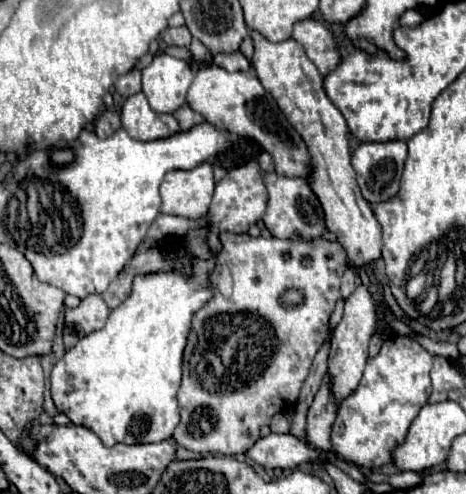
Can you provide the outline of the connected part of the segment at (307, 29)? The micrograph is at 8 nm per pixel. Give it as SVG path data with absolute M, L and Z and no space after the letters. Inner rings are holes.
M303 19L293 29L293 39L303 45L307 57L317 65L321 75L327 75L341 61L335 33L325 21Z

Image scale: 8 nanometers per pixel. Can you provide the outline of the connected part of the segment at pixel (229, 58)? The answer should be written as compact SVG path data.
M233 53L233 55L215 55L213 57L213 63L217 67L223 67L227 71L249 71L251 63L248 59L245 59L243 53Z

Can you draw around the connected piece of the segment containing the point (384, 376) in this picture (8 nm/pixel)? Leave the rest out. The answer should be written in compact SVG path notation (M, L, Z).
M389 337L377 357L367 359L363 379L357 391L339 407L331 431L333 449L349 463L373 469L391 461L391 451L407 435L411 421L417 417L431 395L429 371L433 355L409 337Z

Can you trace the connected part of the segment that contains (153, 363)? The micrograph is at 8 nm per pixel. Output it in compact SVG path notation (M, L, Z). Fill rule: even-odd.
M195 261L193 277L183 277L179 273L153 273L137 277L133 281L131 295L109 313L105 327L83 337L63 355L63 359L55 363L51 371L51 397L59 413L67 415L71 423L91 429L105 447L113 447L117 443L139 445L171 439L175 427L179 425L177 389L181 381L181 359L189 323L193 313L211 299L207 279L211 269L213 261Z

